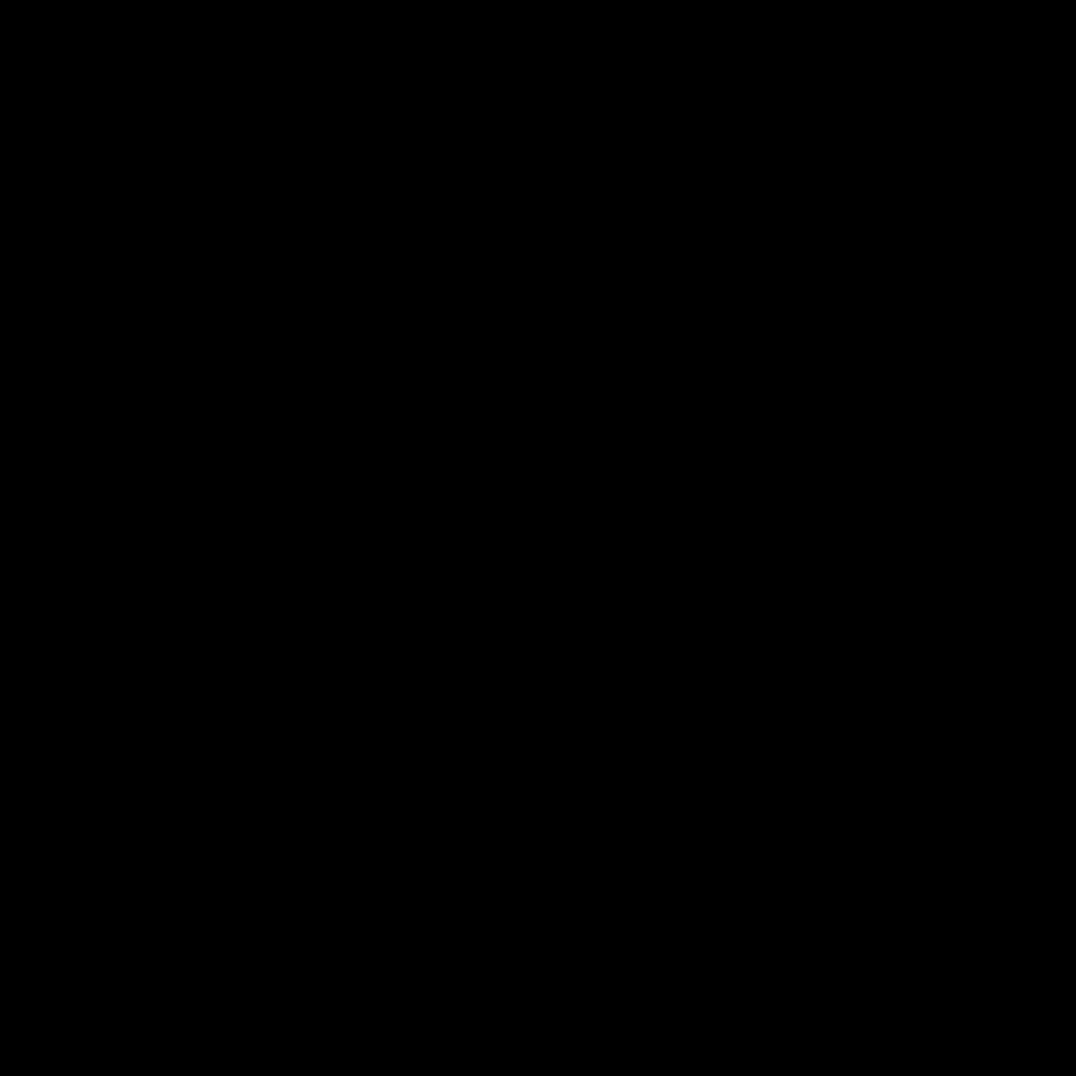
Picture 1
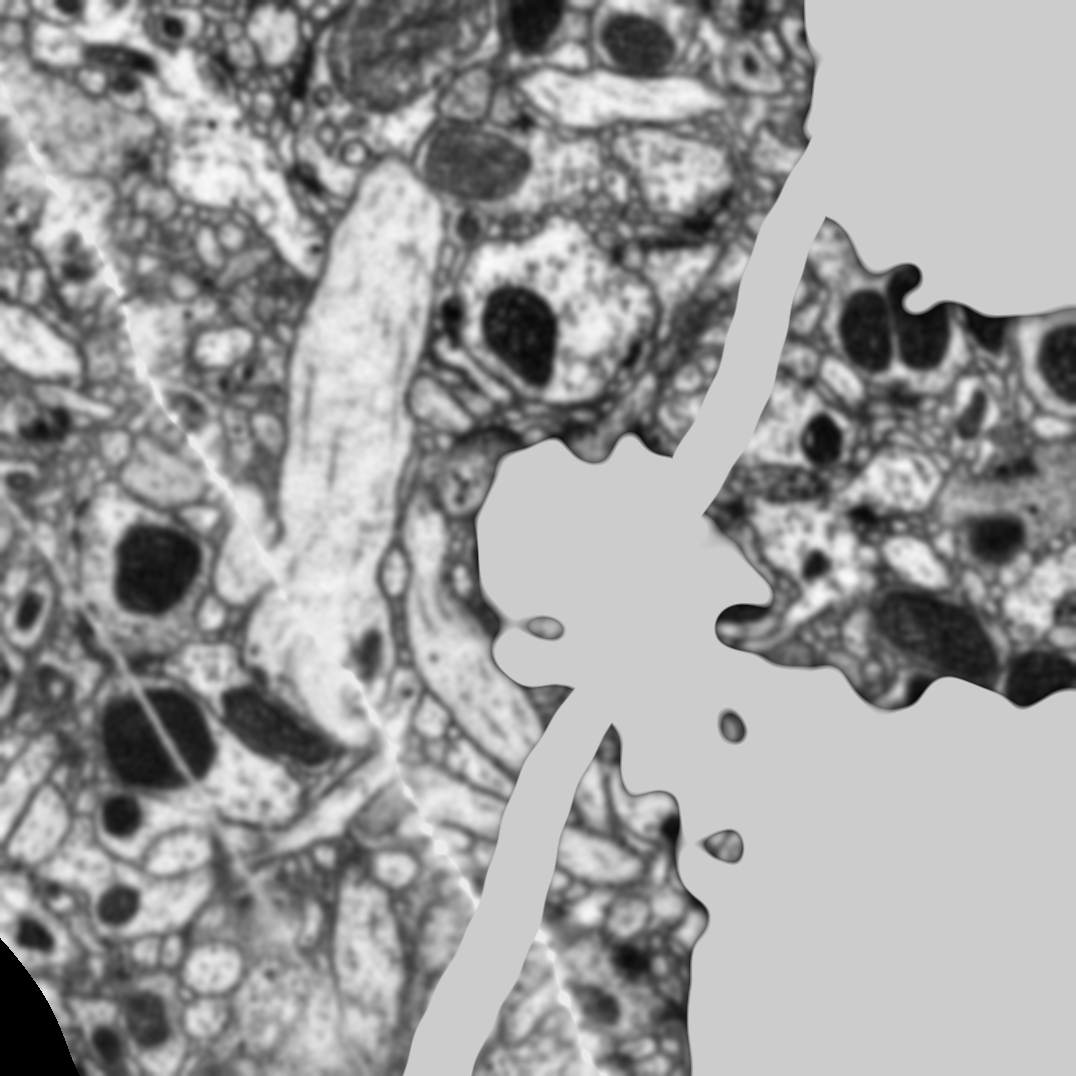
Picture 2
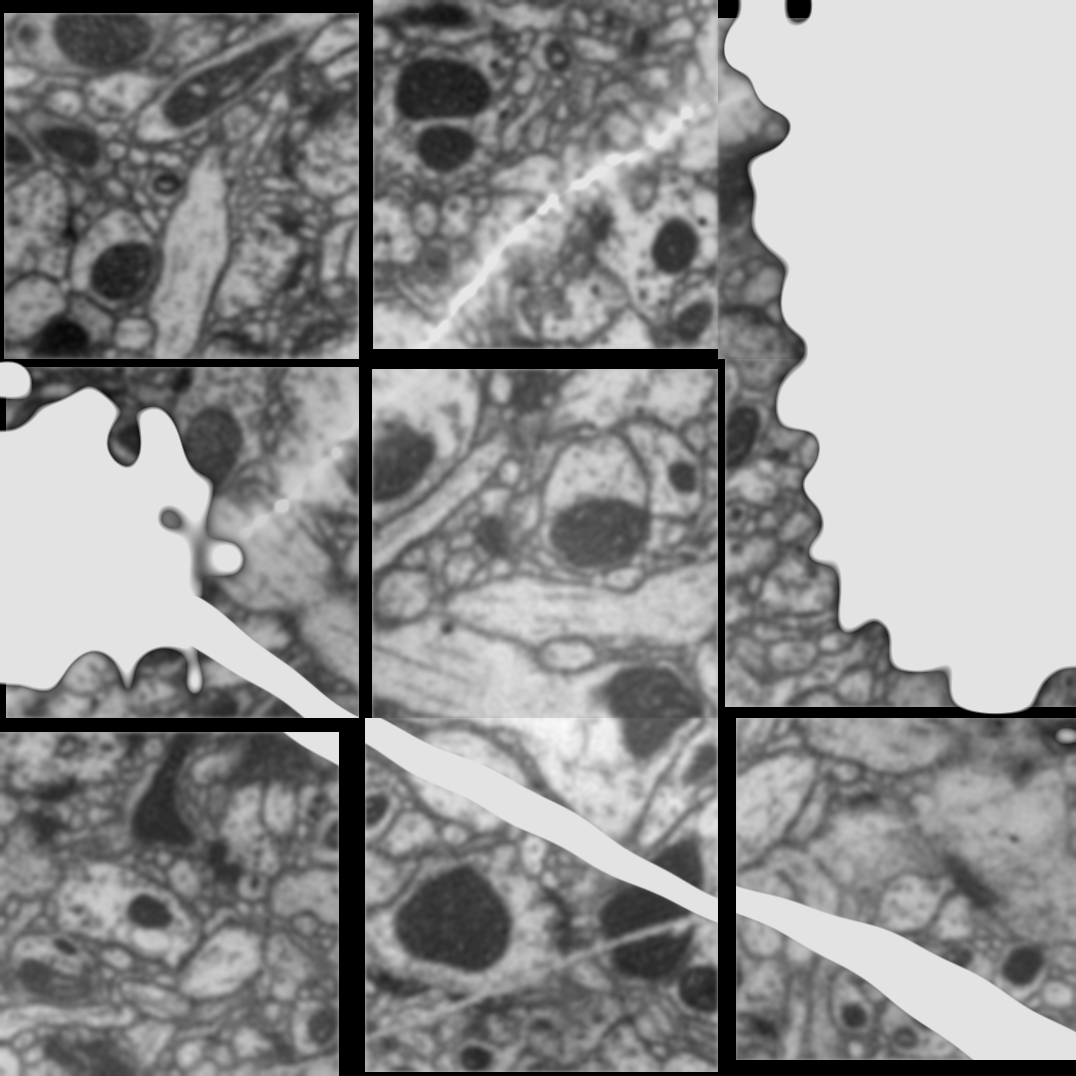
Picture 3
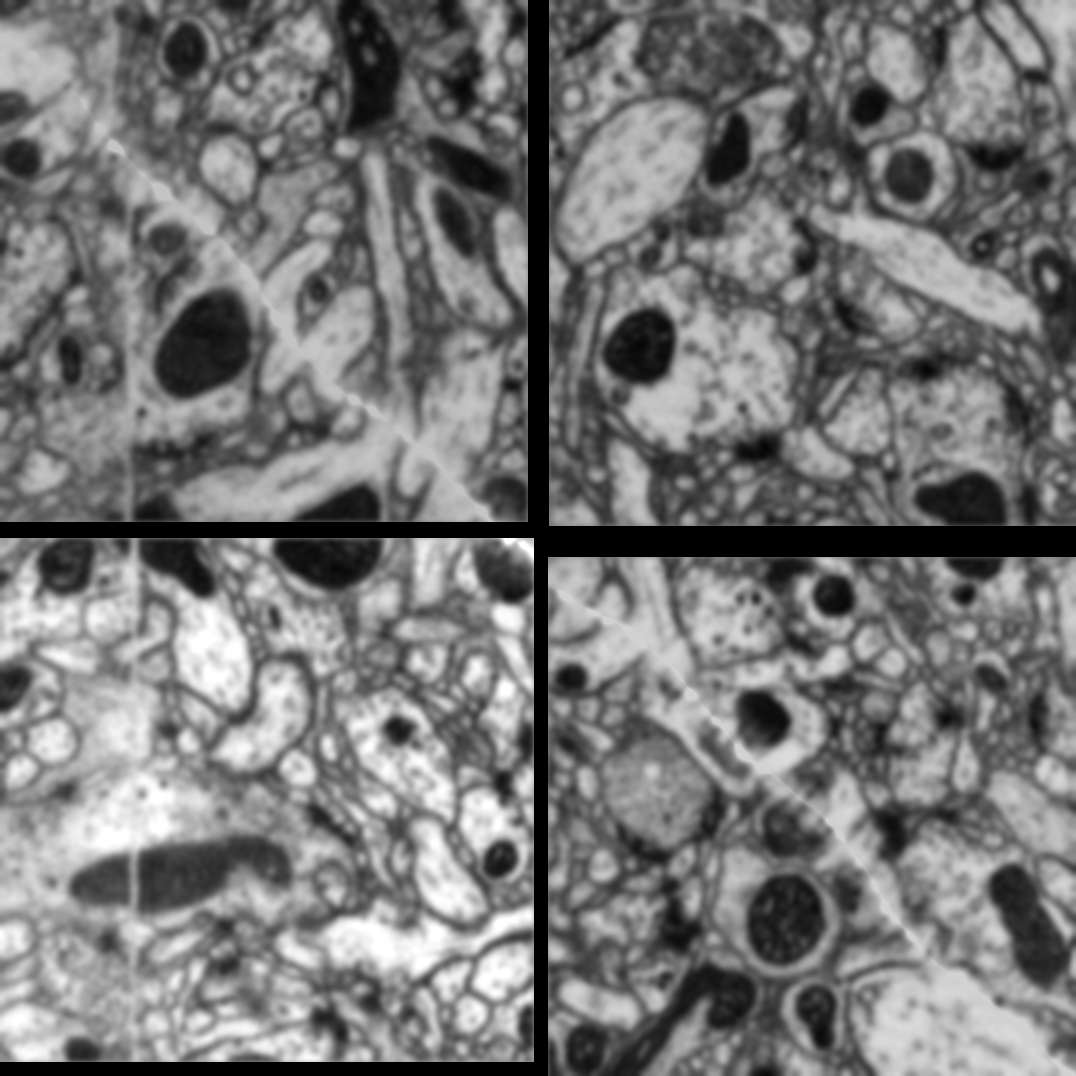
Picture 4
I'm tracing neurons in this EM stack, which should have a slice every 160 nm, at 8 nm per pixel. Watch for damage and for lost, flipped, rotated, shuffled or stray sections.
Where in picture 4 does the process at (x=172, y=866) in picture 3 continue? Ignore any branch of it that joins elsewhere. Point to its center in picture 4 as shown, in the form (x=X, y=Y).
(x=310, y=124)

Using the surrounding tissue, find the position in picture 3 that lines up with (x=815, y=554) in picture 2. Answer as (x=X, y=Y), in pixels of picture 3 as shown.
(x=661, y=253)

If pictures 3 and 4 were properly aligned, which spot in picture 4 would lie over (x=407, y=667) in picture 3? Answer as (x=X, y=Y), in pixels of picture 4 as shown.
(x=431, y=326)

